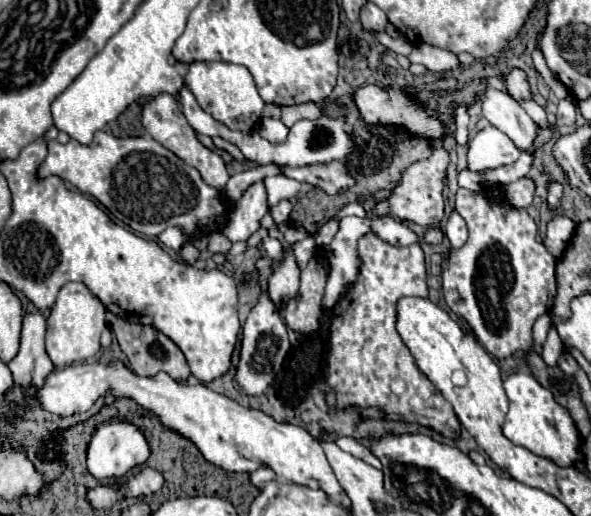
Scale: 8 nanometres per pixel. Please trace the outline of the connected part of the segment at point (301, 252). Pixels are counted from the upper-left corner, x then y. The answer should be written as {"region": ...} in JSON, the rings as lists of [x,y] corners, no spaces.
{"region":[[[308,236],[308,238],[304,238],[304,240],[296,242],[296,244],[288,244],[288,246],[284,246],[284,252],[288,252],[288,250],[294,254],[298,268],[302,270],[302,268],[306,268],[306,264],[310,262],[310,258],[316,254],[318,248],[316,248],[314,238]]]}

